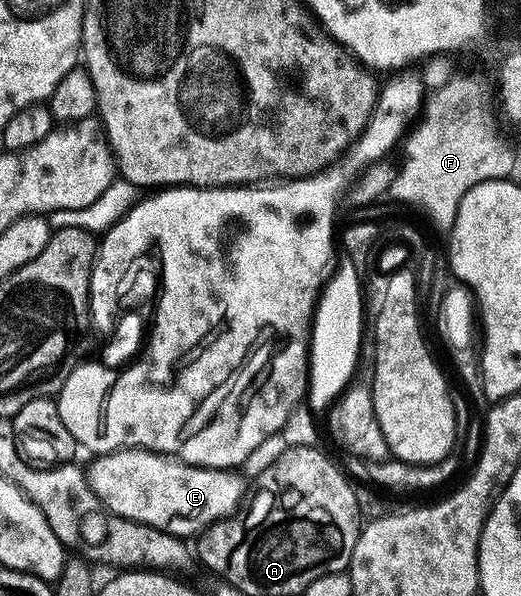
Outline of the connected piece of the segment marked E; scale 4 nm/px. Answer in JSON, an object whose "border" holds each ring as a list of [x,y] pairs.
{"border":[[[135,448],[111,450],[109,454],[98,454],[91,460],[93,462],[86,466],[88,487],[94,492],[94,496],[98,496],[109,514],[117,514],[126,520],[170,532],[185,540],[199,535],[210,523],[228,518],[241,509],[246,498],[246,486],[244,490],[243,480],[235,475],[237,473],[233,469],[212,470],[209,466],[191,466],[189,462],[181,462],[178,458]]]}

